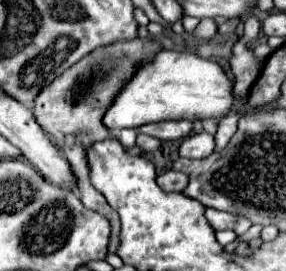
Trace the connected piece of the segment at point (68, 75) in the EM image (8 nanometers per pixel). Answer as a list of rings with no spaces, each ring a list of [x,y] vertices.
[[[132,39],[132,41],[120,41],[116,45],[108,45],[104,49],[96,49],[96,53],[90,53],[90,57],[84,57],[78,61],[72,69],[68,69],[64,75],[60,75],[56,81],[46,85],[38,97],[34,99],[34,117],[36,123],[54,139],[54,145],[62,149],[64,157],[74,169],[78,195],[86,209],[92,209],[100,215],[104,215],[112,225],[112,241],[110,241],[110,253],[118,253],[120,249],[120,217],[118,213],[92,189],[88,181],[88,163],[84,161],[86,147],[92,145],[92,141],[100,141],[104,137],[110,137],[110,131],[102,127],[102,115],[104,109],[112,103],[112,97],[116,95],[116,89],[124,85],[128,79],[128,73],[136,69],[140,61],[150,61],[156,51],[162,47],[152,39]]]

